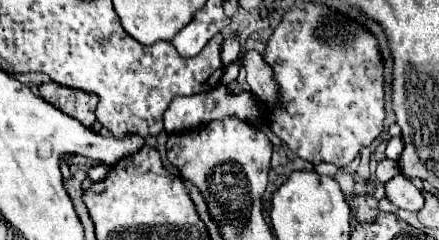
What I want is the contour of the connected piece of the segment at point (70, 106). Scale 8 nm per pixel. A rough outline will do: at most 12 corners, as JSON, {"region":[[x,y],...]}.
{"region":[[56,82],[40,86],[40,96],[78,118],[96,120],[98,96]]}

